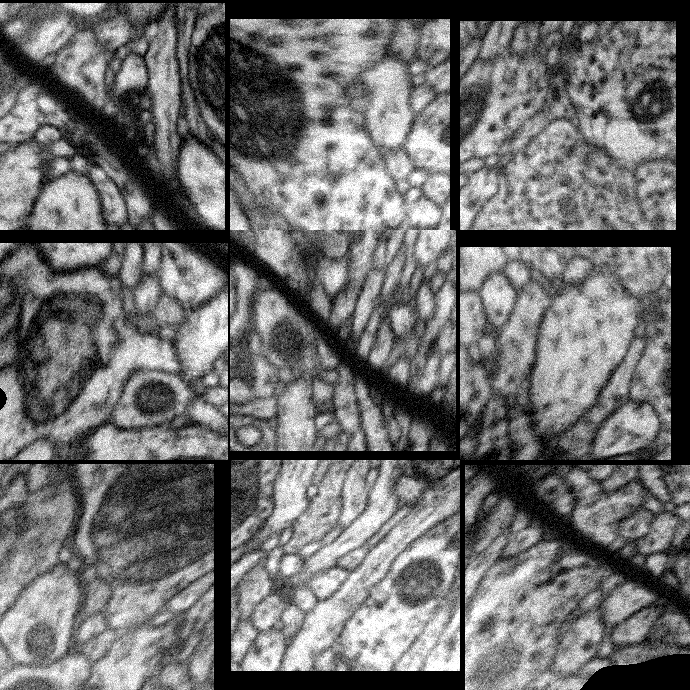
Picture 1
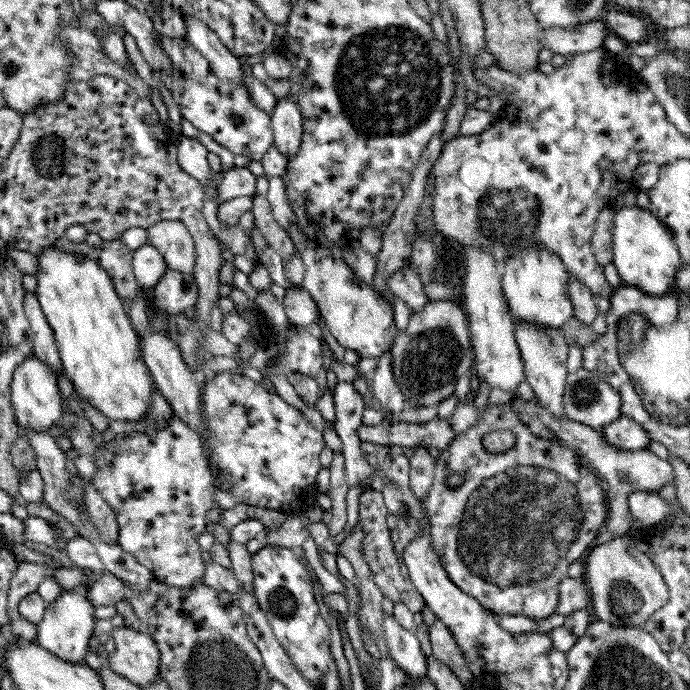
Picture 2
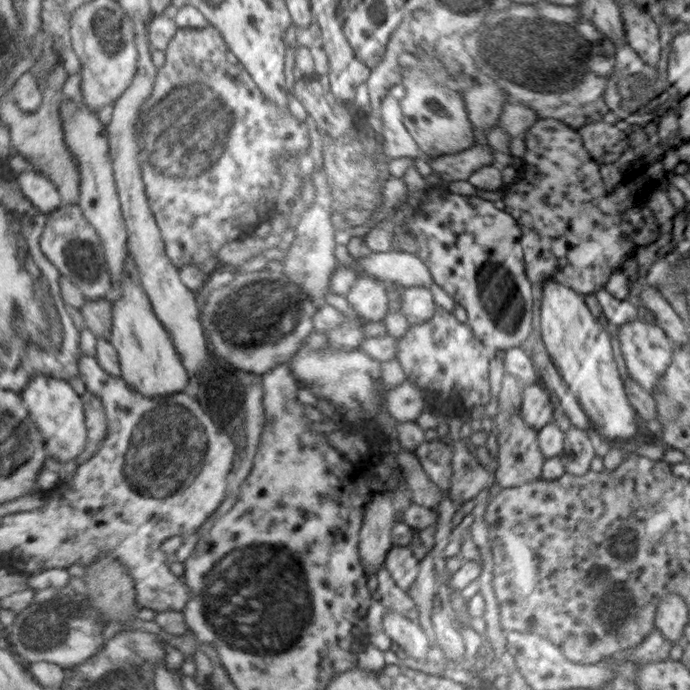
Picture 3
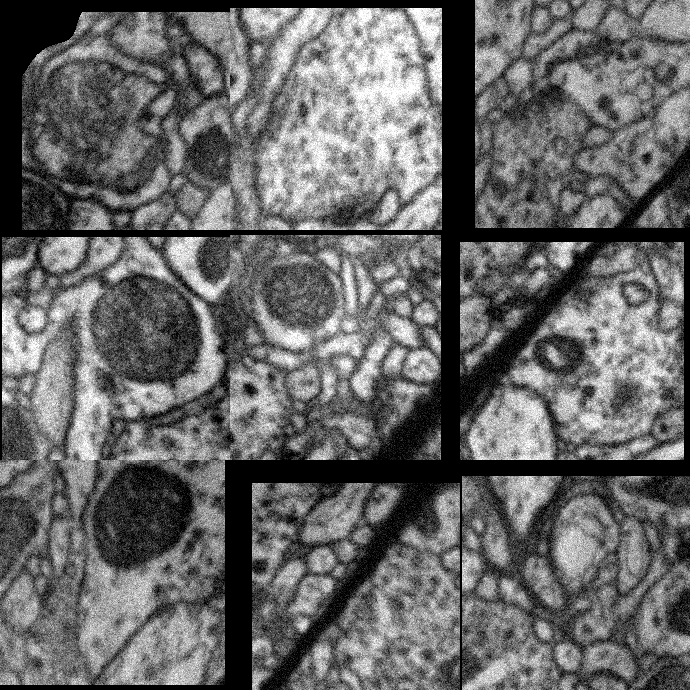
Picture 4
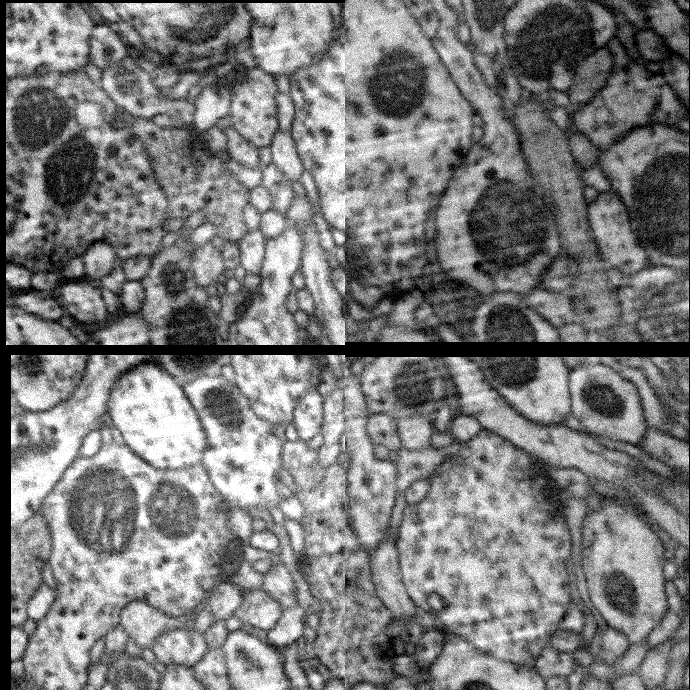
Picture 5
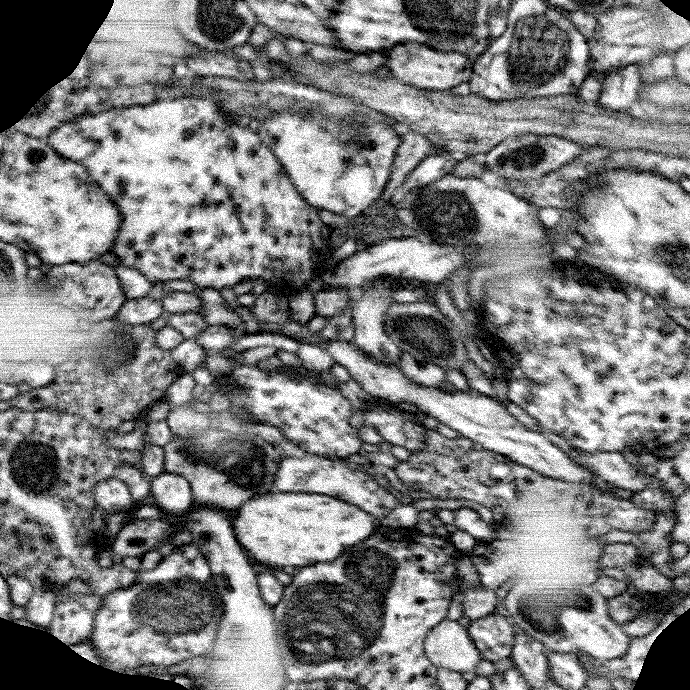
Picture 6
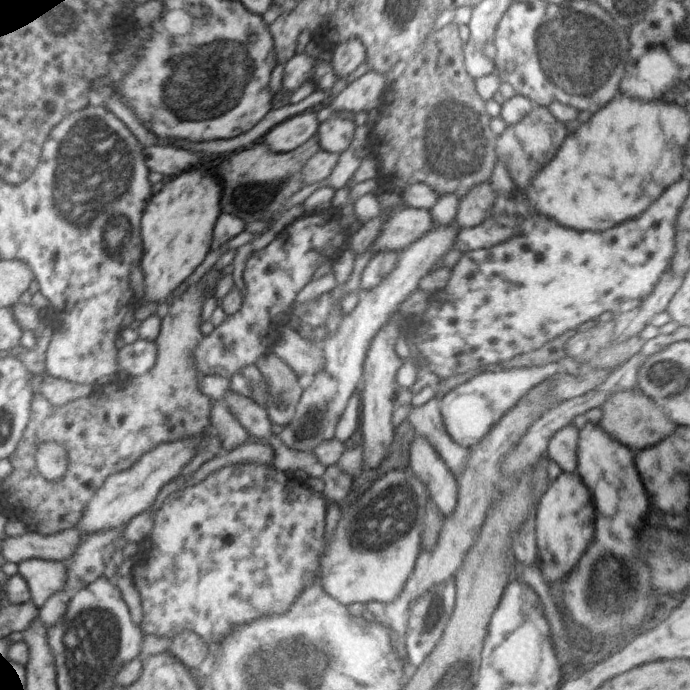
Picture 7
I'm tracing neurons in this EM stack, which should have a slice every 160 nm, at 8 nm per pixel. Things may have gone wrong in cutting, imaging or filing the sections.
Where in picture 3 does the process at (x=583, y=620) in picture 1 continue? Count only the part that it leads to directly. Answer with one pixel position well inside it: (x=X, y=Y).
(x=600, y=7)

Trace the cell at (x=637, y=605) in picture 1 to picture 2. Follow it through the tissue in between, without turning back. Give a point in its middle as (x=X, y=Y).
(x=133, y=655)

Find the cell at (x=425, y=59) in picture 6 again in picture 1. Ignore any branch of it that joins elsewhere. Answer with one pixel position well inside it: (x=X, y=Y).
(x=68, y=218)

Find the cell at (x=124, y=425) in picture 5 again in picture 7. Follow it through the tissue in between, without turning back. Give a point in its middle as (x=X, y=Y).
(x=177, y=223)

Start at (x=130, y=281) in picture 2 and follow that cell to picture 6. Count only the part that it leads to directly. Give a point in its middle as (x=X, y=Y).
(x=111, y=495)

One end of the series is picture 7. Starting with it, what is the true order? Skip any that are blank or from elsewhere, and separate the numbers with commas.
7, 6, 5, 4, 3, 2, 1

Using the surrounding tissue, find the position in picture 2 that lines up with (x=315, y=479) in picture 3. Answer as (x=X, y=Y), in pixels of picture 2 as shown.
(x=356, y=207)

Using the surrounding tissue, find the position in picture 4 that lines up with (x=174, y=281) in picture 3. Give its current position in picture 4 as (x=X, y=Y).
(x=243, y=220)

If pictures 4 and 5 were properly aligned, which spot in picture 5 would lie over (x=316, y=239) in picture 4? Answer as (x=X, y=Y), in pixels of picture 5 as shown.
(x=437, y=435)

